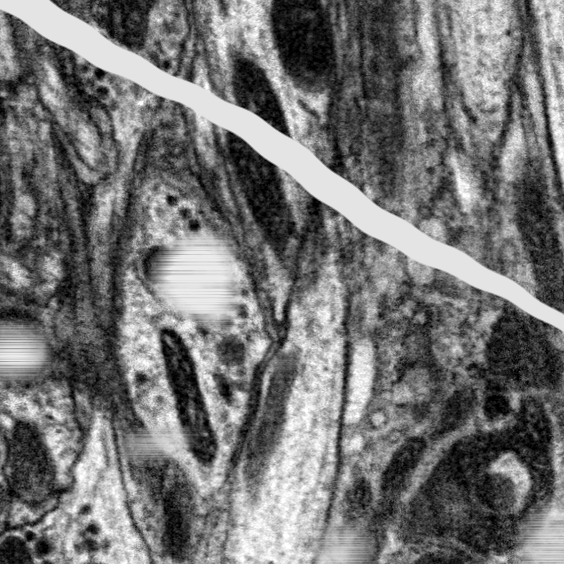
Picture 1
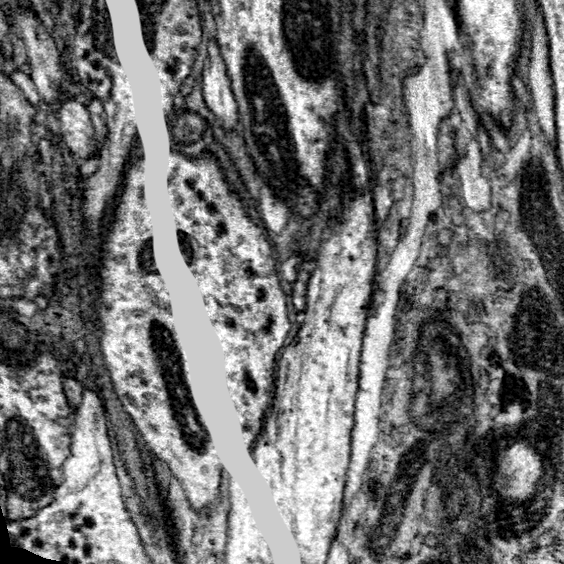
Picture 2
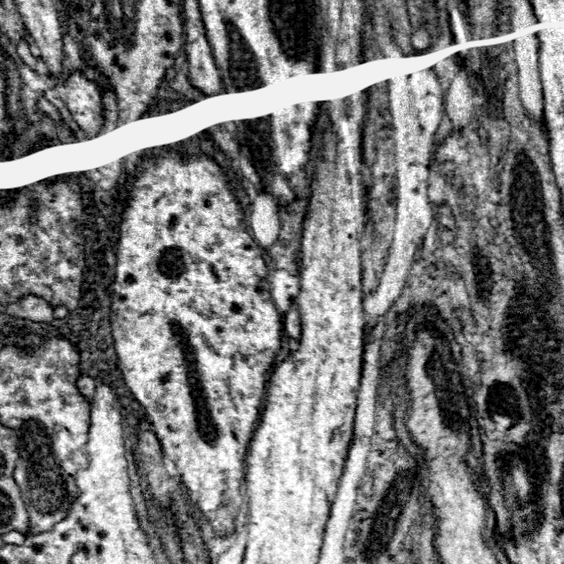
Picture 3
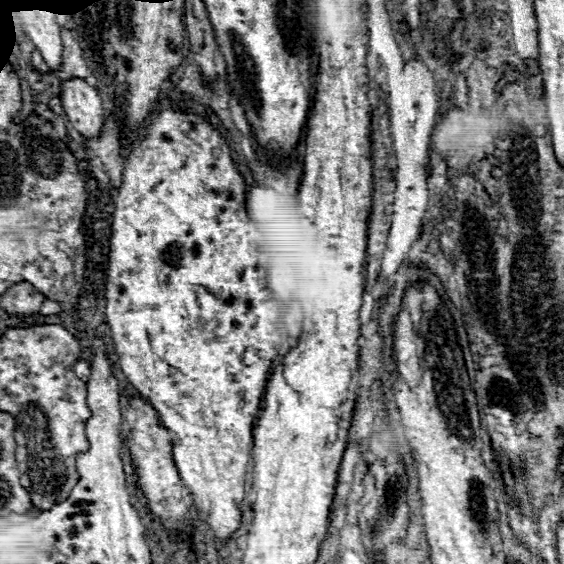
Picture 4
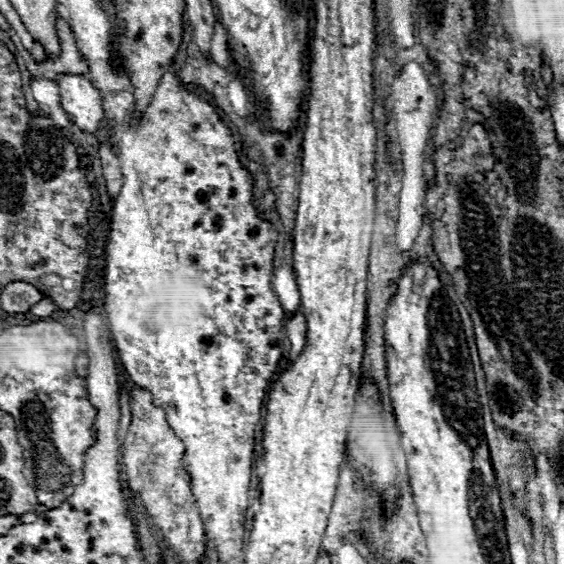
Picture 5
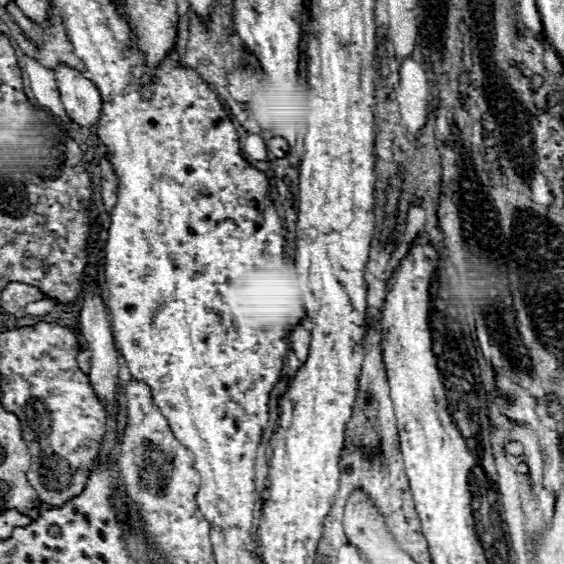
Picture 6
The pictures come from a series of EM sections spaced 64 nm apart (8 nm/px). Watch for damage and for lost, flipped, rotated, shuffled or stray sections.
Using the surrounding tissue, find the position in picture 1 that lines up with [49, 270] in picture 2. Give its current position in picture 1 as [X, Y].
[63, 273]

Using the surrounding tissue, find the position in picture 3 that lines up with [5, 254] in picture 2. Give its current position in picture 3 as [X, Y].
[26, 258]

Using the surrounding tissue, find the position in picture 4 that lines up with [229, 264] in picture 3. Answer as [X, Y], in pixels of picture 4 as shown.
[227, 253]

